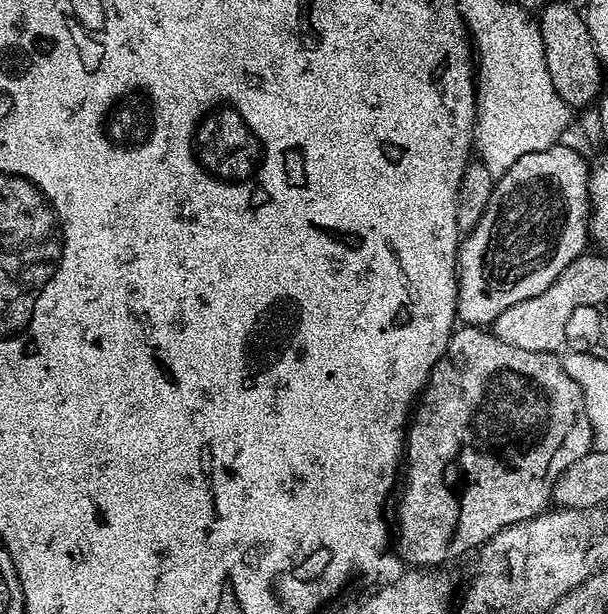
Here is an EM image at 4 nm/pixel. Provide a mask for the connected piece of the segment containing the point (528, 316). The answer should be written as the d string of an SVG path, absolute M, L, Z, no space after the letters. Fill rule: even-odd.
M572 263L566 267L549 289L538 297L528 298L516 306L506 309L492 324L492 333L506 344L530 352L557 352L565 346L566 325L575 310L582 306L592 306L592 299L584 295L584 287L592 283L592 271L588 275L580 275L580 283L572 283L568 287L568 279L576 279L576 271L572 271Z

